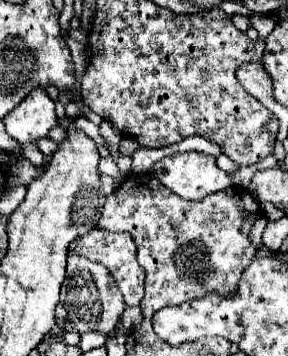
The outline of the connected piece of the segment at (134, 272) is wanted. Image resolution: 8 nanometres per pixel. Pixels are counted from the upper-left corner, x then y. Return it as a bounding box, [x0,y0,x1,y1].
[68,227,144,305]

